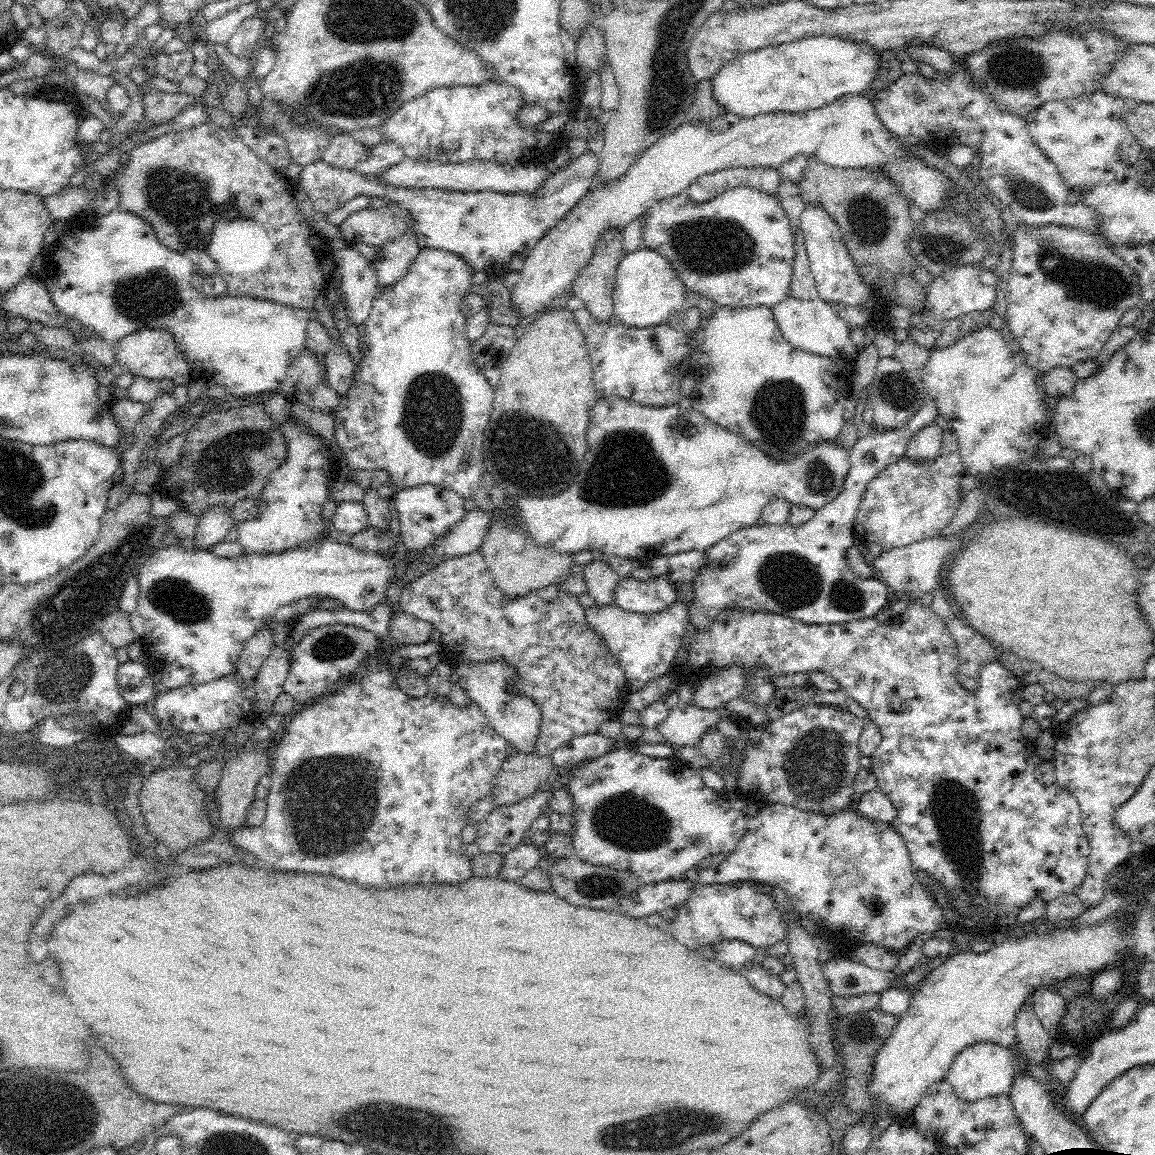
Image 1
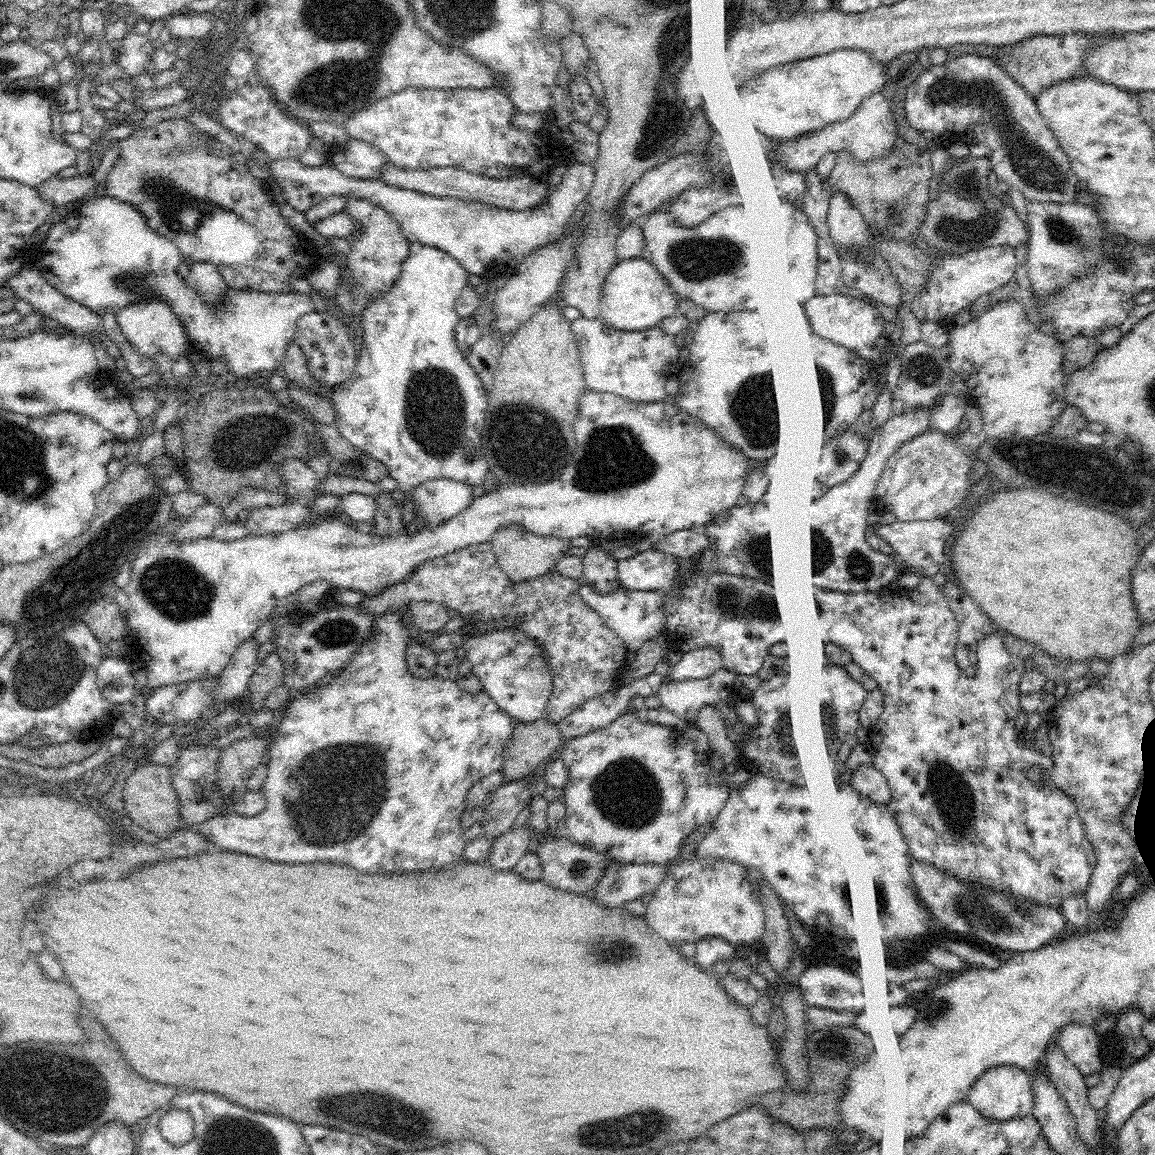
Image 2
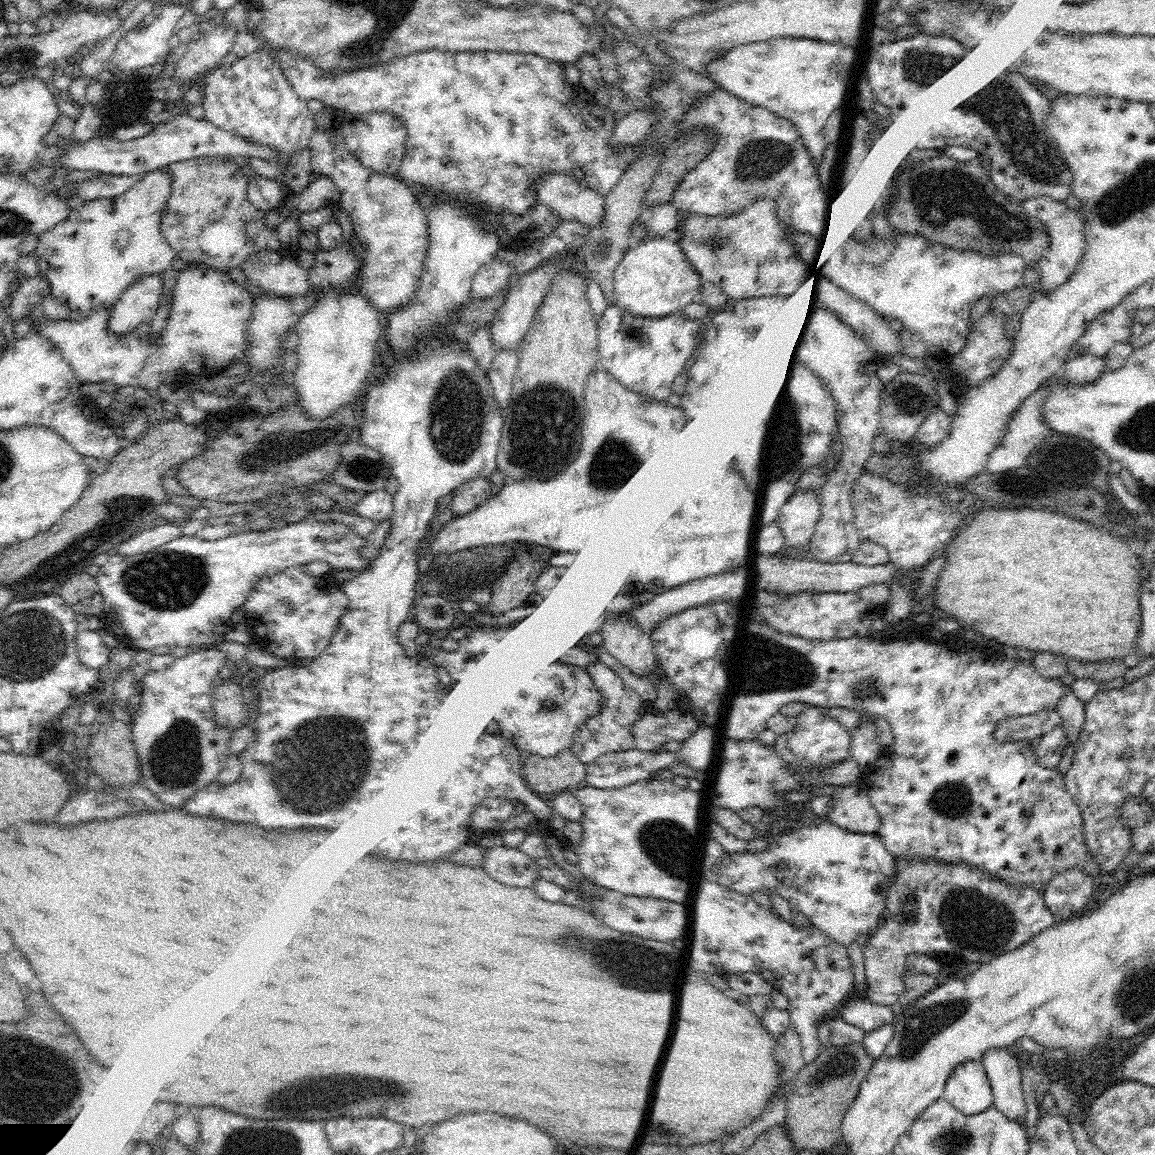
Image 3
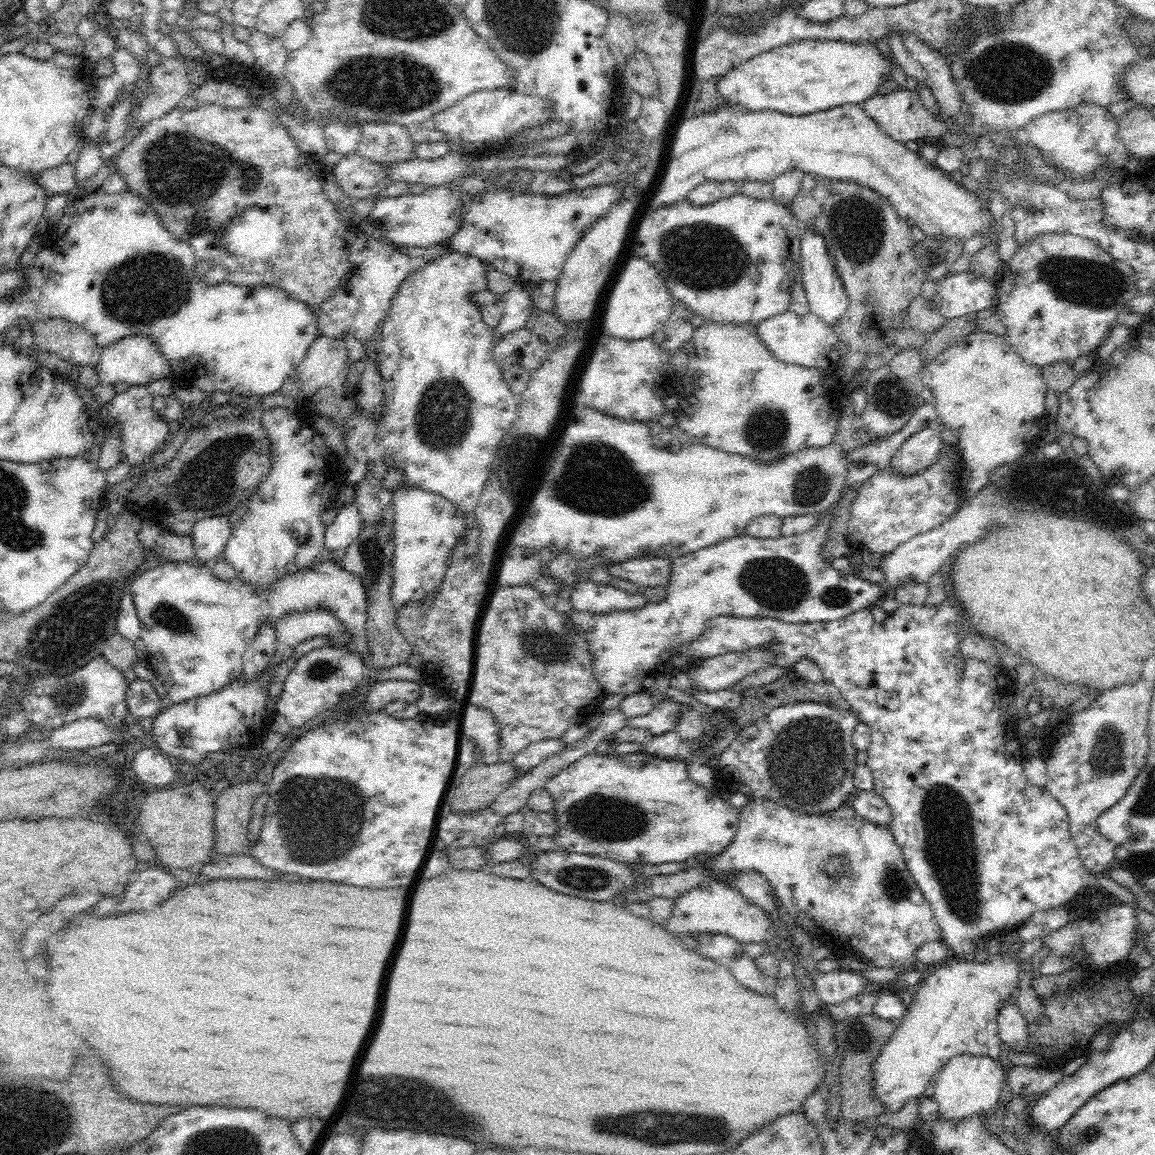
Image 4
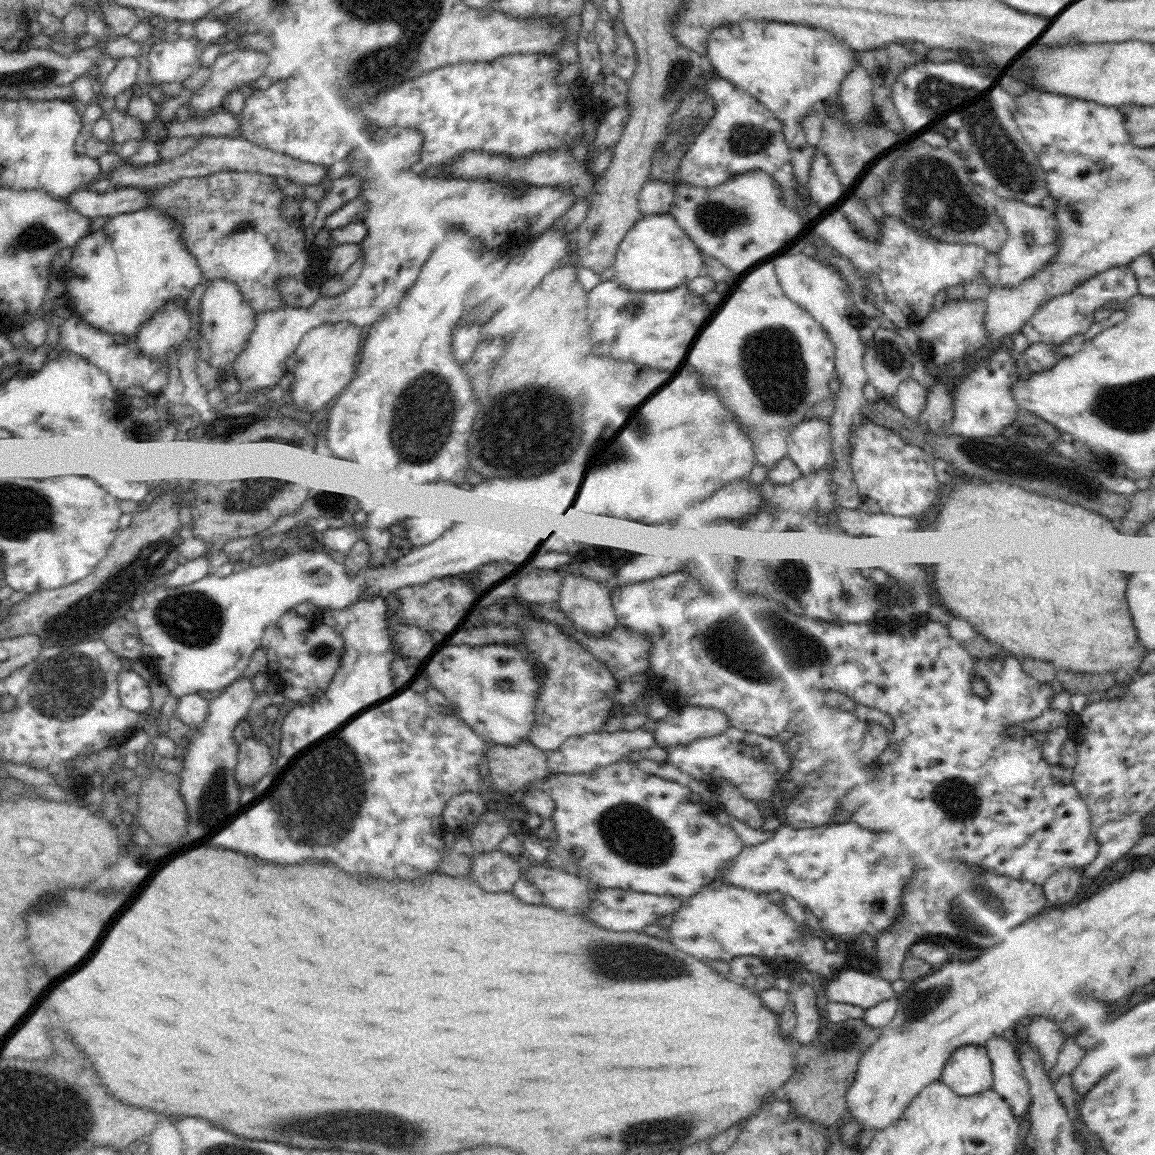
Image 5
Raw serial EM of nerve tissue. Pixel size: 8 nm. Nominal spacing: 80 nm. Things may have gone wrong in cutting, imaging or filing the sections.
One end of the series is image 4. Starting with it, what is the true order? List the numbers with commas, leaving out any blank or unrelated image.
4, 1, 2, 5, 3

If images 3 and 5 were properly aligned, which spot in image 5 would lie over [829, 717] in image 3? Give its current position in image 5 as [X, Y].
[840, 704]

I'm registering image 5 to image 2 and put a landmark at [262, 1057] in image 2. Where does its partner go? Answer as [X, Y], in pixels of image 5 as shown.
[259, 1082]

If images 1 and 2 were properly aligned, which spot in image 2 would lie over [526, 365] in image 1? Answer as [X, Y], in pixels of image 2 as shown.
[520, 367]

